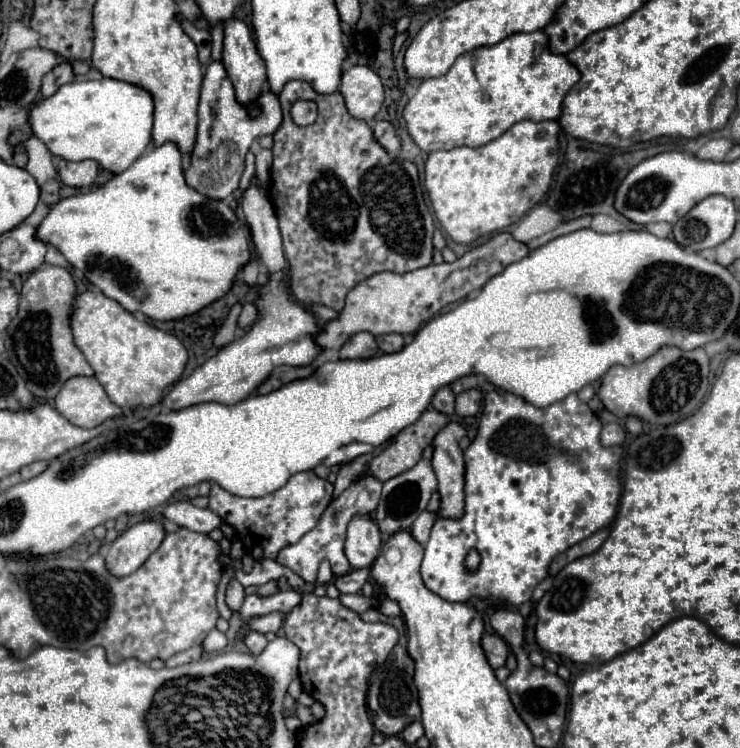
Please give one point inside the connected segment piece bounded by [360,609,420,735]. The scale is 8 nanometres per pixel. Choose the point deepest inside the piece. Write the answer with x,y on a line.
392,700

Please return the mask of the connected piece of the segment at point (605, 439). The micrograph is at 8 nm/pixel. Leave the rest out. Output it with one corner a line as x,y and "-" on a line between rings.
608,423
608,425
604,425
602,435
600,435
604,447
620,445
620,443
624,441
624,437
626,437
626,431
624,431
624,427
618,425
618,423

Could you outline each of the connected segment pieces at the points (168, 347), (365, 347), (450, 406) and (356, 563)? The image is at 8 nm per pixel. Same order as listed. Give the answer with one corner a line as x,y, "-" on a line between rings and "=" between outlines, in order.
84,291
74,297
70,329
76,347
94,369
94,377
104,387
110,401
124,411
138,405
148,407
160,403
162,393
168,385
180,379
188,361
184,345
174,335
138,321
100,291
=
358,333
352,335
340,349
342,359
368,359
378,353
378,345
374,335
370,333
=
442,387
442,389
438,389
436,391
436,395
434,395
434,399
432,399
432,407
436,409
436,411
442,411
442,413
446,413
446,415
452,415
454,413
454,393
452,393
452,389
450,387
=
354,517
346,535
346,557
352,569
364,569
374,563
382,547
382,535
378,525
370,517

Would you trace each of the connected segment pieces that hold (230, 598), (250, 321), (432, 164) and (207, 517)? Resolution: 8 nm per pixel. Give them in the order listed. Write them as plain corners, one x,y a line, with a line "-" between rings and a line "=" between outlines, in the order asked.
232,579
226,587
226,603
232,611
238,611
242,601
244,601
244,587
236,579
=
244,303
242,313
238,317
238,327
240,329
248,329
250,325
254,325
258,321
258,307
254,303
=
520,121
520,123
512,125
506,133
502,133
498,139
494,139
494,141
482,145
482,147
474,147
474,149
472,147
454,147
454,149
448,149
448,151
442,151
440,149
440,151
430,153
428,155
428,161
426,161
426,189
428,189
430,201
432,201
436,219
446,229
446,233
456,243
472,243
472,241
476,241
482,235
488,235
488,233
496,233
496,231
506,229
508,225
516,223
526,211
530,211
536,203
540,203
540,199
548,193
548,187
550,187
550,181
552,181
554,169
558,165
558,133
560,133
560,123
558,121
=
176,501
164,509
164,517
196,533
210,533
222,525
222,519
210,509
194,507
190,501

